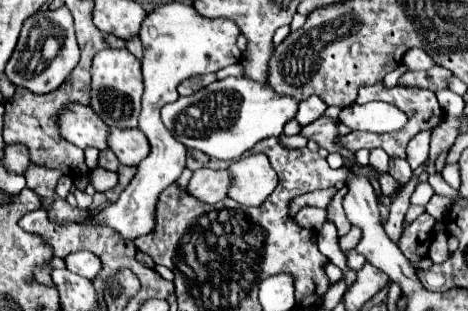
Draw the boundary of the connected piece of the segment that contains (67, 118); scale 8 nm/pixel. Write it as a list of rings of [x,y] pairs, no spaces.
[[[72,102],[70,106],[64,106],[58,114],[58,132],[62,138],[72,142],[78,148],[96,146],[104,150],[108,126],[102,122],[102,118],[90,108],[80,102]]]

